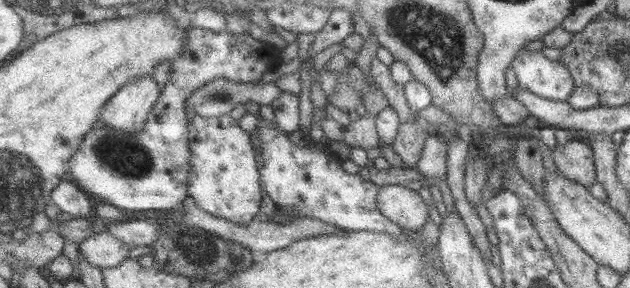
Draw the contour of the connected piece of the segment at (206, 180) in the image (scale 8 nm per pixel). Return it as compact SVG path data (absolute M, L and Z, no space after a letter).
M227 114L206 118L196 116L191 123L193 149L191 197L216 217L250 225L263 217L266 196L254 135L240 127L240 120Z

